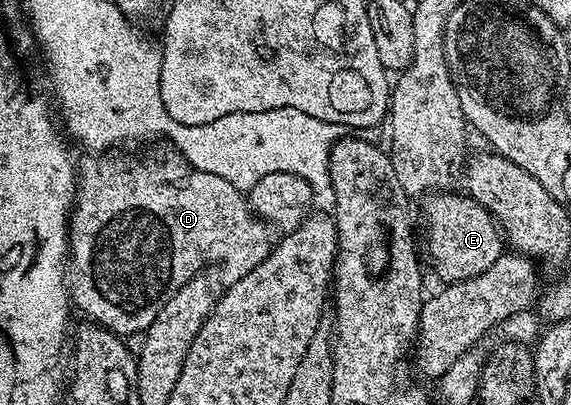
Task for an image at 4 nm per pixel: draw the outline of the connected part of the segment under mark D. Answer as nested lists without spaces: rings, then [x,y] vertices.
[[[158,143],[155,149],[147,151],[143,157],[126,157],[121,161],[114,155],[86,155],[83,161],[79,160],[76,165],[76,196],[70,211],[68,222],[68,253],[69,257],[66,263],[66,288],[68,296],[72,302],[73,308],[83,313],[83,318],[89,319],[93,324],[100,325],[102,328],[112,331],[119,335],[126,333],[145,334],[146,328],[160,315],[160,307],[184,287],[194,277],[203,272],[205,265],[222,265],[223,286],[229,287],[240,283],[248,271],[260,267],[264,259],[268,259],[272,248],[270,241],[271,226],[267,225],[257,213],[250,207],[249,200],[244,196],[243,190],[236,188],[228,179],[220,179],[220,175],[212,175],[208,171],[194,169],[188,163],[179,149],[175,149],[169,143]]]

